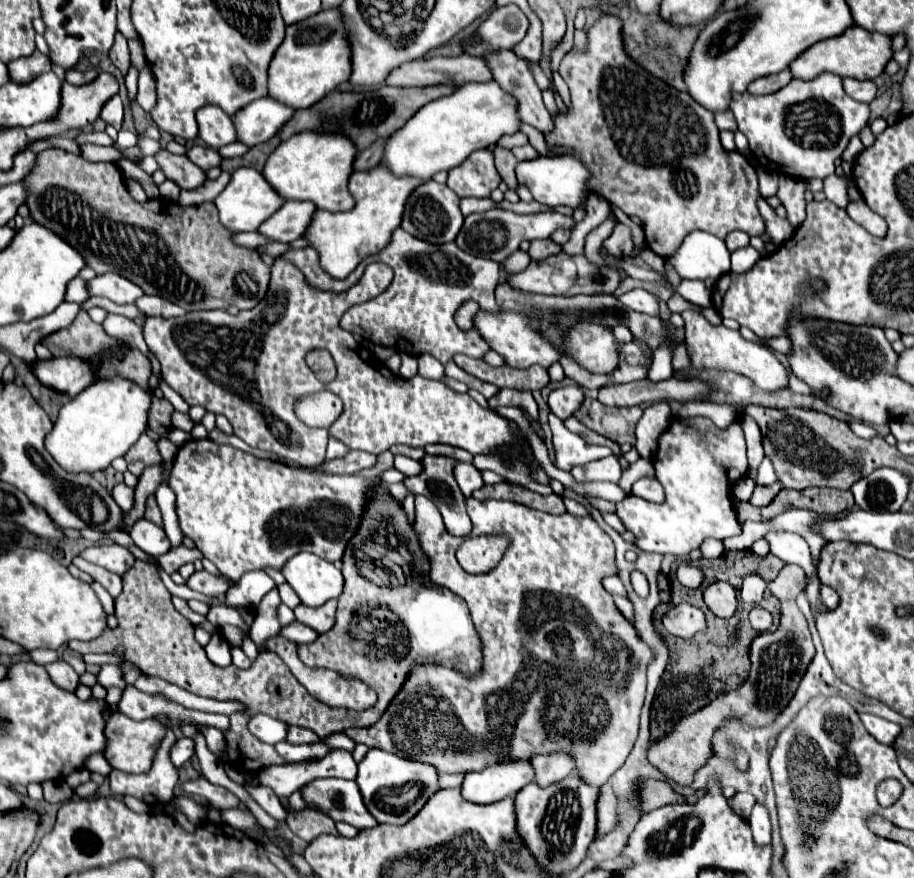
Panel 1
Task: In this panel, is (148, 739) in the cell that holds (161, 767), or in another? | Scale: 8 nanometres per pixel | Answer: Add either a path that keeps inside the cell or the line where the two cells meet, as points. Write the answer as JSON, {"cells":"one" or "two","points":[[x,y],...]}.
{"cells":"two","points":[[114,769],[136,774],[150,770],[154,754],[157,753],[162,738],[165,738],[165,726],[162,726],[161,722],[153,718]]}

